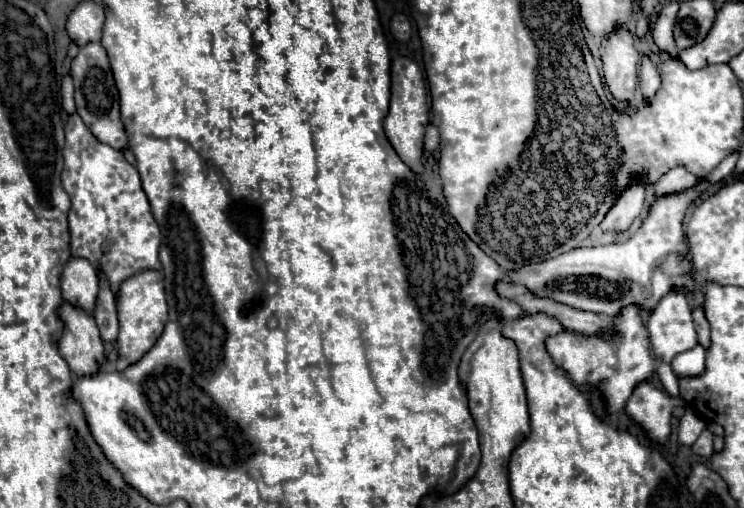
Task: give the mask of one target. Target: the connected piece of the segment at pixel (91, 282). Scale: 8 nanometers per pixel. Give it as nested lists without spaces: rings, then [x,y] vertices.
[[[70,258],[62,272],[62,296],[68,304],[94,314],[98,298],[98,274],[88,260]]]

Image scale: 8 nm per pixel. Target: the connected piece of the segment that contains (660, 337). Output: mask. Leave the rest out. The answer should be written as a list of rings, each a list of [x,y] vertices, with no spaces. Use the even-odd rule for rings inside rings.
[[[674,288],[660,298],[658,306],[650,312],[648,332],[654,354],[662,362],[672,362],[676,354],[696,346],[696,330],[682,288]]]

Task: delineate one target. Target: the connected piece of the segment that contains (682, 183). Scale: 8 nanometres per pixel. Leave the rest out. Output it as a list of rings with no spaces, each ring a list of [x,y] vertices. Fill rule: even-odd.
[[[676,166],[656,182],[654,194],[660,196],[660,194],[670,194],[670,192],[680,192],[682,188],[694,186],[694,182],[696,182],[694,174],[690,174],[684,166]]]

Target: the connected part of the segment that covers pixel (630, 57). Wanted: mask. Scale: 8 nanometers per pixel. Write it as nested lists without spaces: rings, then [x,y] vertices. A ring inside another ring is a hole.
[[[618,26],[614,34],[602,38],[602,50],[606,86],[618,102],[630,104],[638,84],[636,66],[640,62],[640,56],[634,48],[634,36],[626,26]]]

